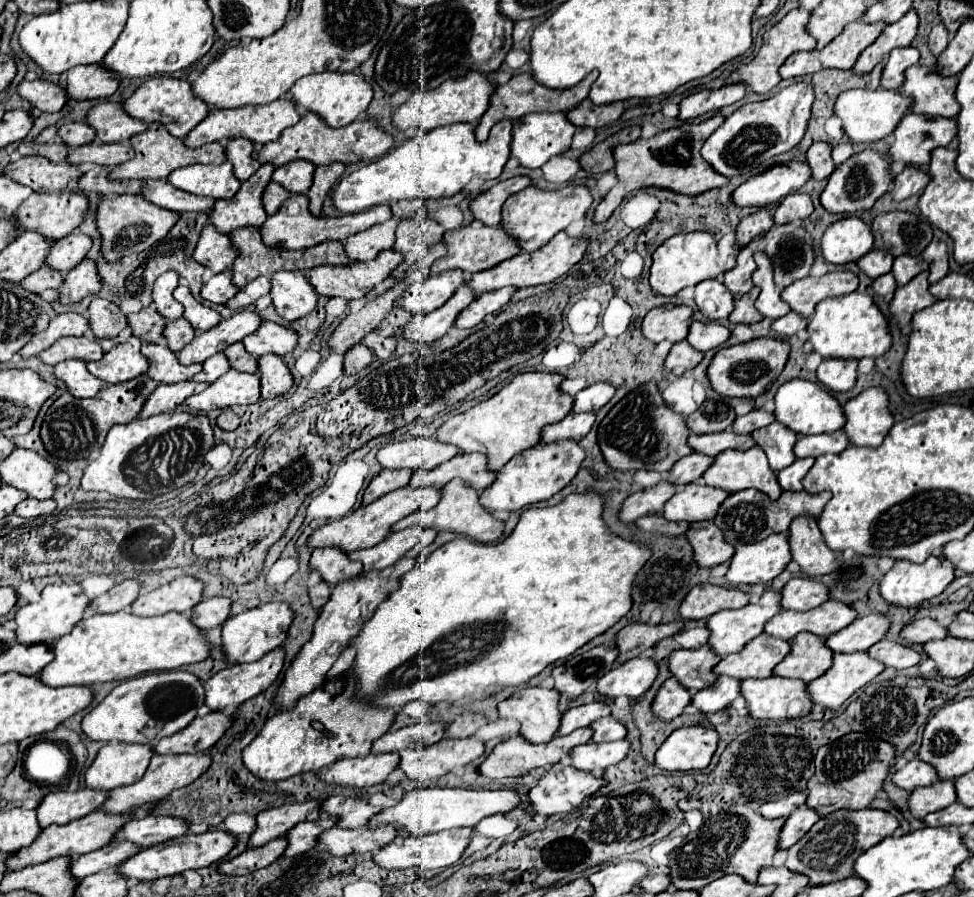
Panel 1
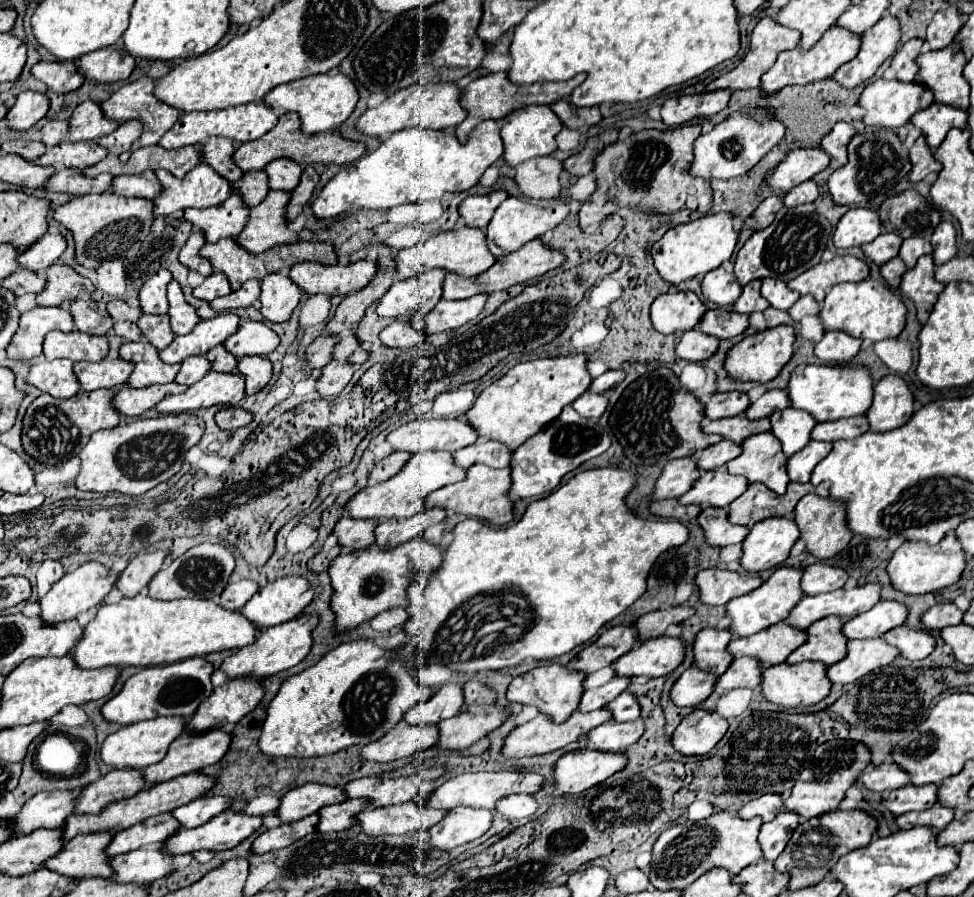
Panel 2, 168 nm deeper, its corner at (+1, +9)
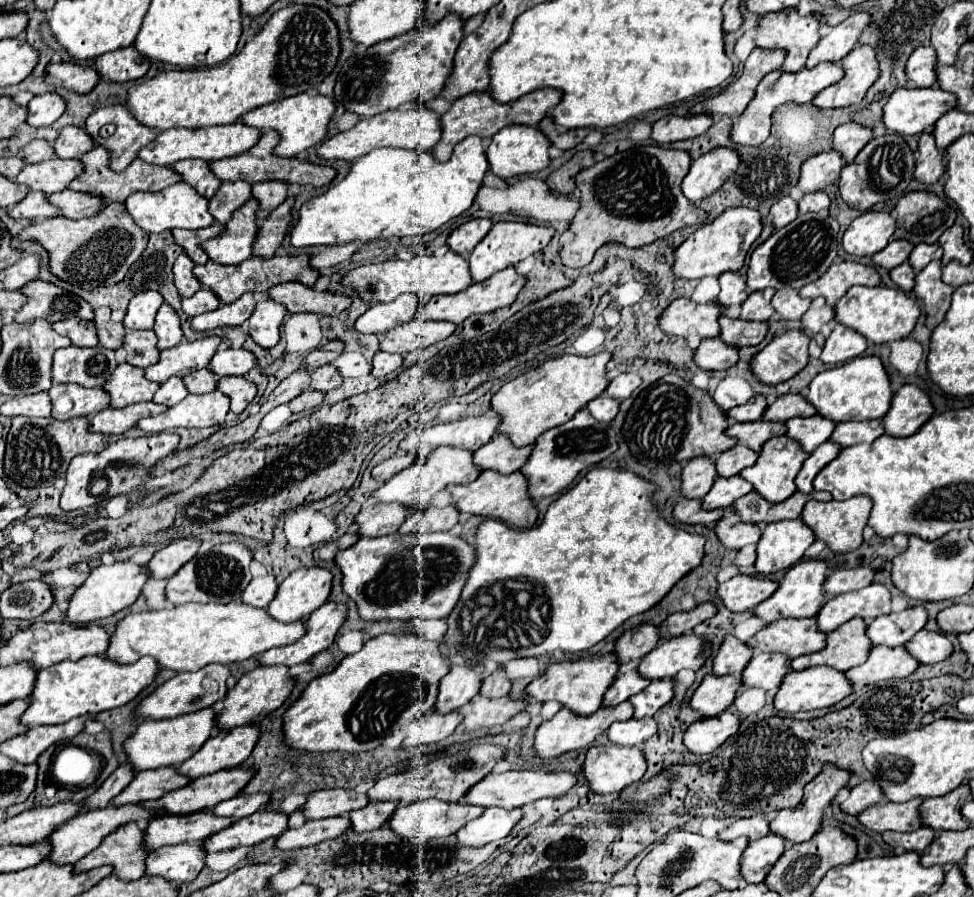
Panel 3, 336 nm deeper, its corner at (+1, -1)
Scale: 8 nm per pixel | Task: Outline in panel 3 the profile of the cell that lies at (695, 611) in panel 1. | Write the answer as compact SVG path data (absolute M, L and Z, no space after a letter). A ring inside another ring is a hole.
M736 575L726 583L718 585L718 595L730 611L748 611L754 609L758 603L766 601L776 589L778 583L768 577Z

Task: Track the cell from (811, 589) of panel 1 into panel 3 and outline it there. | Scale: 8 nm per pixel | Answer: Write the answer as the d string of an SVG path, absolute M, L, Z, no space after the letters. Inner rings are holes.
M854 567L854 569L838 569L832 575L828 575L824 589L830 595L840 595L848 591L862 589L872 583L876 571L872 567ZM836 589L836 591L834 591Z

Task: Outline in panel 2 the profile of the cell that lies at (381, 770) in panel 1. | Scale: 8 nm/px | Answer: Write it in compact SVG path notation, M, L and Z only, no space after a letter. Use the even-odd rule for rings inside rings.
M398 723L382 739L362 747L360 759L374 763L390 763L404 759L420 749L430 749L436 741L438 741L438 727Z

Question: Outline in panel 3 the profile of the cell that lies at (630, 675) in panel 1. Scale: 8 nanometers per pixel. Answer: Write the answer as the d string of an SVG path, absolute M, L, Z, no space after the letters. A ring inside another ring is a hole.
M690 633L660 643L654 651L650 651L642 659L638 671L652 681L664 677L676 677L676 673L682 669L698 671L708 657L710 649L706 645L706 639Z

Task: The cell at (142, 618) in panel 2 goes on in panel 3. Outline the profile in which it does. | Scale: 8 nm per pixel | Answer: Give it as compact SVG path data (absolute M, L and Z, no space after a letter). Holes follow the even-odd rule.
M188 603L174 609L144 611L126 615L112 631L106 655L116 663L134 663L144 655L158 659L162 669L196 671L210 663L234 663L260 655L272 647L282 647L298 641L306 633L306 621L280 623L266 609L256 609L244 603Z

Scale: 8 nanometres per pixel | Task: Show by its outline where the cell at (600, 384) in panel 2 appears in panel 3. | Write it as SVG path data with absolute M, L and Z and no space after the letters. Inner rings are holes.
M620 373L620 375L610 383L610 387L606 389L606 395L624 401L624 399L628 399L628 397L634 393L634 389L636 389L640 383L642 383L640 375L636 375L636 373Z

